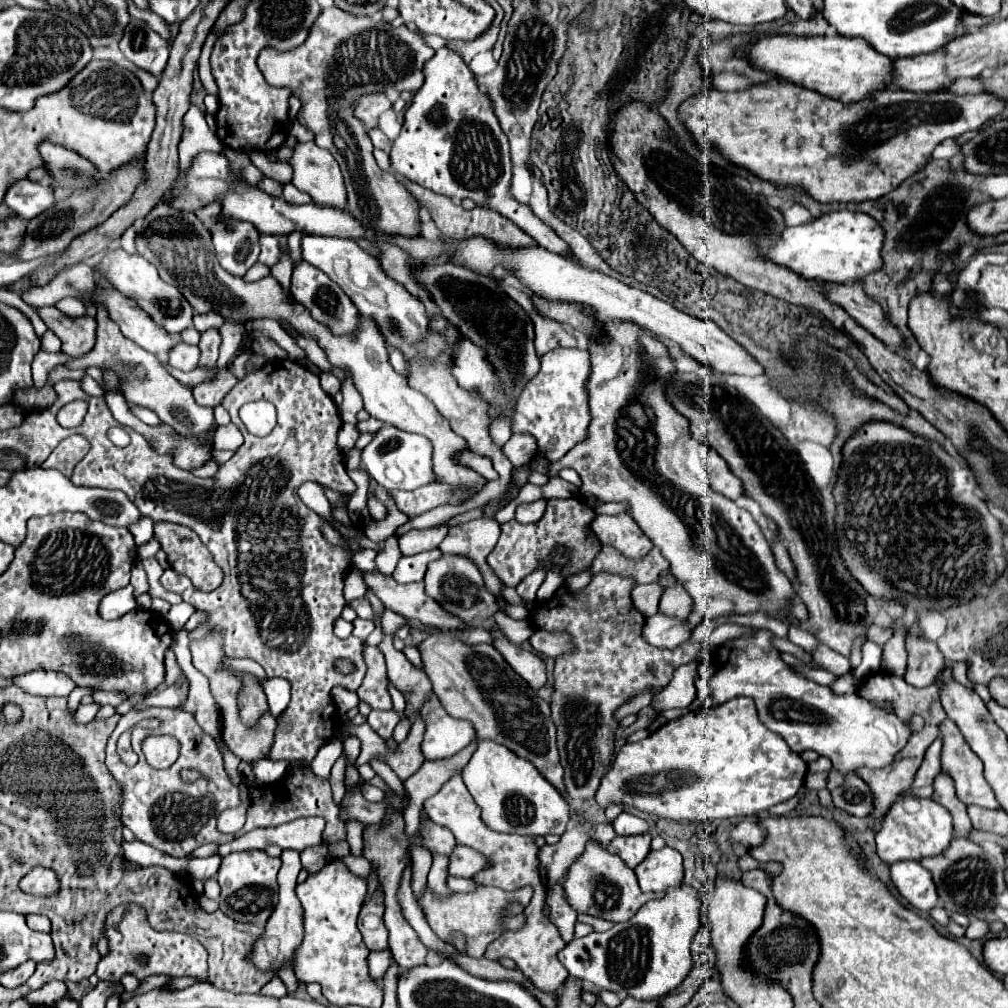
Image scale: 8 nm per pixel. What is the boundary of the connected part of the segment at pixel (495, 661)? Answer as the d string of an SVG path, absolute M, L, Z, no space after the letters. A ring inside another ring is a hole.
M445 633L427 637L417 649L421 653L423 671L431 679L437 699L451 717L469 721L479 739L497 741L519 757L535 763L539 773L559 789L561 795L567 795L549 703L539 699L537 691L509 669L493 645L467 647L457 637Z

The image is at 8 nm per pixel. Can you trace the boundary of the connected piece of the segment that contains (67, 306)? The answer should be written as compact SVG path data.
M65 297L65 299L61 299L55 307L57 307L61 313L65 313L65 315L85 315L85 307L83 307L83 303L79 303L79 301L73 299L73 297Z

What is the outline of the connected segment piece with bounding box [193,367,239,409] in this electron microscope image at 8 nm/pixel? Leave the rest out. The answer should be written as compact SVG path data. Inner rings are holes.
M223 367L215 373L213 379L199 383L193 387L193 397L201 407L217 407L221 405L223 397L235 387L239 379L233 375L233 371L229 367Z

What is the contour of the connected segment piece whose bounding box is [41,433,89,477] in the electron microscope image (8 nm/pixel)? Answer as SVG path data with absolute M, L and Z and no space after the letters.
M71 435L67 439L63 439L55 451L47 457L45 463L41 463L41 467L45 469L57 469L61 471L65 477L71 477L73 467L89 453L89 441L85 441L83 435Z

